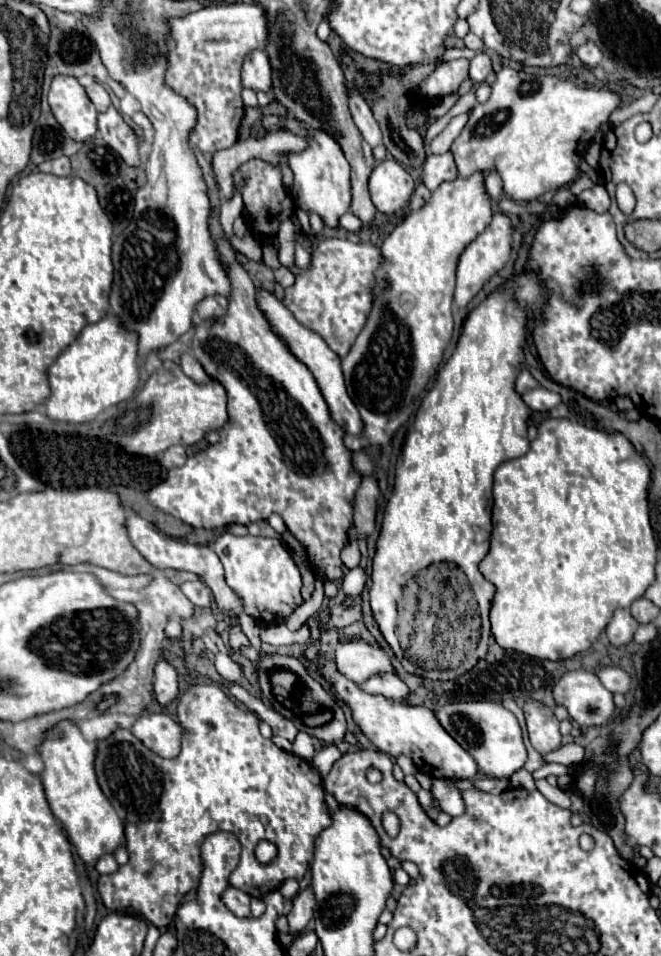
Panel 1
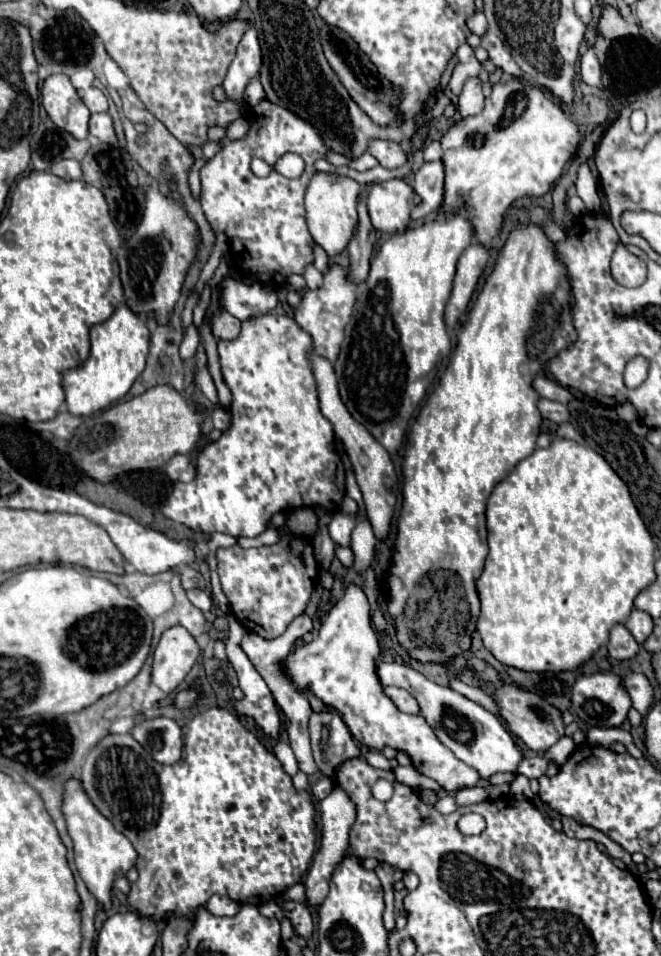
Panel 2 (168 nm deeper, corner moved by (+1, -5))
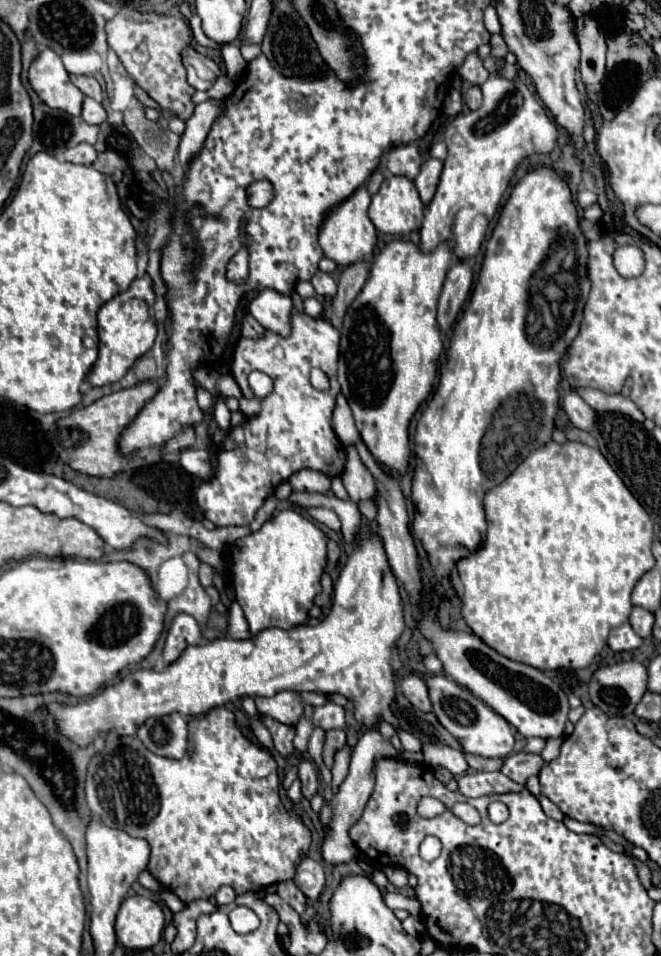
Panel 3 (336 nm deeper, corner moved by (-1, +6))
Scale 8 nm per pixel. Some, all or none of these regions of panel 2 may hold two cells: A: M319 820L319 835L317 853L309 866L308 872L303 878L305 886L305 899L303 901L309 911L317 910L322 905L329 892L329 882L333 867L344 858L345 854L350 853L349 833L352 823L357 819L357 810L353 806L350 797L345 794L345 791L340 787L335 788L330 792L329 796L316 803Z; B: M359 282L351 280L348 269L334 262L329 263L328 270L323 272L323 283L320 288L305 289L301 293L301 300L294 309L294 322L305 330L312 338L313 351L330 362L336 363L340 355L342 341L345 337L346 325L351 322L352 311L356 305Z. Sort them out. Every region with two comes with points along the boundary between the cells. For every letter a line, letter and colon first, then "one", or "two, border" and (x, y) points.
A: one
B: one

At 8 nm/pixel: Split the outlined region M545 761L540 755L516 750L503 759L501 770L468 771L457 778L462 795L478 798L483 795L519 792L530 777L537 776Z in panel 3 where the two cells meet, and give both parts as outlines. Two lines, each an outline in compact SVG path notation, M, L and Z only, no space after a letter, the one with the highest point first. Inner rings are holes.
M516 750L503 759L501 773L516 783L526 784L530 777L539 774L543 764L545 764L545 761L539 754L535 755Z
M468 771L457 778L458 789L462 795L478 798L483 795L519 792L525 789L525 784L520 784L506 778L498 771Z

